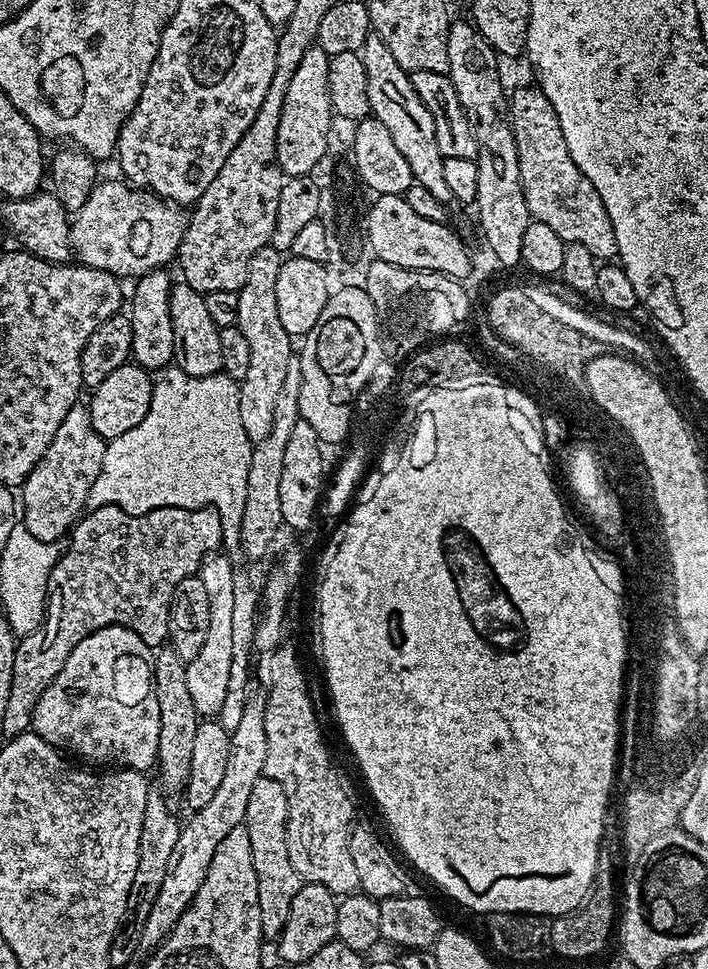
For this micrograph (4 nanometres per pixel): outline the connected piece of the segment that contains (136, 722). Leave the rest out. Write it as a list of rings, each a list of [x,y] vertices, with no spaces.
[[[117,624],[82,638],[82,642],[74,646],[70,658],[66,658],[66,666],[58,670],[50,686],[46,686],[38,698],[38,706],[34,706],[32,715],[31,731],[65,753],[89,760],[84,761],[89,765],[115,766],[120,770],[132,768],[136,772],[147,773],[148,767],[156,764],[160,729],[158,698],[154,694],[153,655],[153,649],[148,648],[138,634]]]

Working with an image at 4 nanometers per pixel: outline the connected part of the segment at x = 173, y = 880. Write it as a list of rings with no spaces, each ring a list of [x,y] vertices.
[[[252,696],[243,701],[239,709],[240,717],[236,720],[236,729],[231,729],[226,754],[226,775],[218,786],[217,792],[210,797],[206,806],[195,809],[192,817],[183,821],[178,843],[170,853],[170,863],[166,865],[166,875],[162,881],[162,890],[158,890],[158,898],[154,898],[154,906],[150,906],[150,918],[140,926],[138,941],[141,949],[155,950],[160,943],[174,930],[178,918],[194,902],[194,894],[198,894],[198,886],[206,878],[206,870],[210,870],[210,862],[214,862],[214,854],[218,846],[222,846],[222,838],[230,834],[230,830],[241,827],[246,818],[246,805],[250,802],[250,794],[254,791],[254,782],[264,775],[266,766],[266,714],[264,713],[264,696]]]

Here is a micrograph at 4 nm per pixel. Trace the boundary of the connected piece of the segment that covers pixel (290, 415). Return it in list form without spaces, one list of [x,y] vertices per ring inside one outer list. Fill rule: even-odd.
[[[294,358],[290,366],[286,366],[286,379],[282,382],[282,390],[274,405],[274,422],[270,426],[270,434],[255,444],[250,458],[250,470],[246,478],[246,510],[242,510],[242,530],[240,531],[240,552],[248,560],[260,560],[268,552],[272,539],[279,528],[285,527],[282,518],[282,502],[278,498],[278,485],[282,479],[282,457],[286,454],[286,442],[294,431],[294,422],[298,422],[298,390],[302,386],[302,366],[299,359]]]

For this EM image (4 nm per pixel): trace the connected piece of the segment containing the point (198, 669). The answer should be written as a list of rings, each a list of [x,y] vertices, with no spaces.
[[[220,555],[206,556],[200,563],[198,575],[202,578],[202,586],[206,586],[206,595],[210,601],[210,626],[202,651],[193,660],[187,661],[186,687],[190,689],[190,698],[194,698],[194,710],[201,718],[219,717],[219,712],[225,711],[230,695],[231,658],[234,656],[234,574],[237,569],[227,560],[227,555]]]

